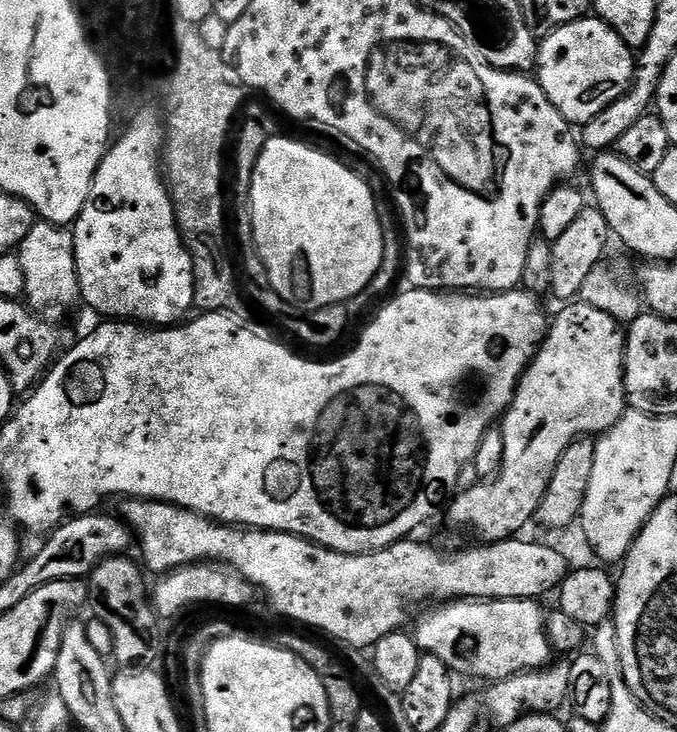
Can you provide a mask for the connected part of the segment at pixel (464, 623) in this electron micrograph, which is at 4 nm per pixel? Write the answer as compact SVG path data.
M453 600L443 606L433 607L436 608L433 612L428 612L420 621L415 621L416 644L421 653L442 658L449 672L477 676L485 682L508 680L529 670L546 669L554 653L544 625L546 612L538 605L536 600Z

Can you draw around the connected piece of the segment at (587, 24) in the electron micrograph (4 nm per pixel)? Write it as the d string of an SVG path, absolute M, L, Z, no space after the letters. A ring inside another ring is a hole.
M585 18L555 28L550 35L539 41L534 76L539 80L546 98L550 98L562 118L566 118L573 126L583 126L590 122L590 118L602 114L606 106L618 102L618 98L629 92L638 76L638 64L634 59L633 49L628 48L622 38L618 38L618 34L609 24L599 18Z

